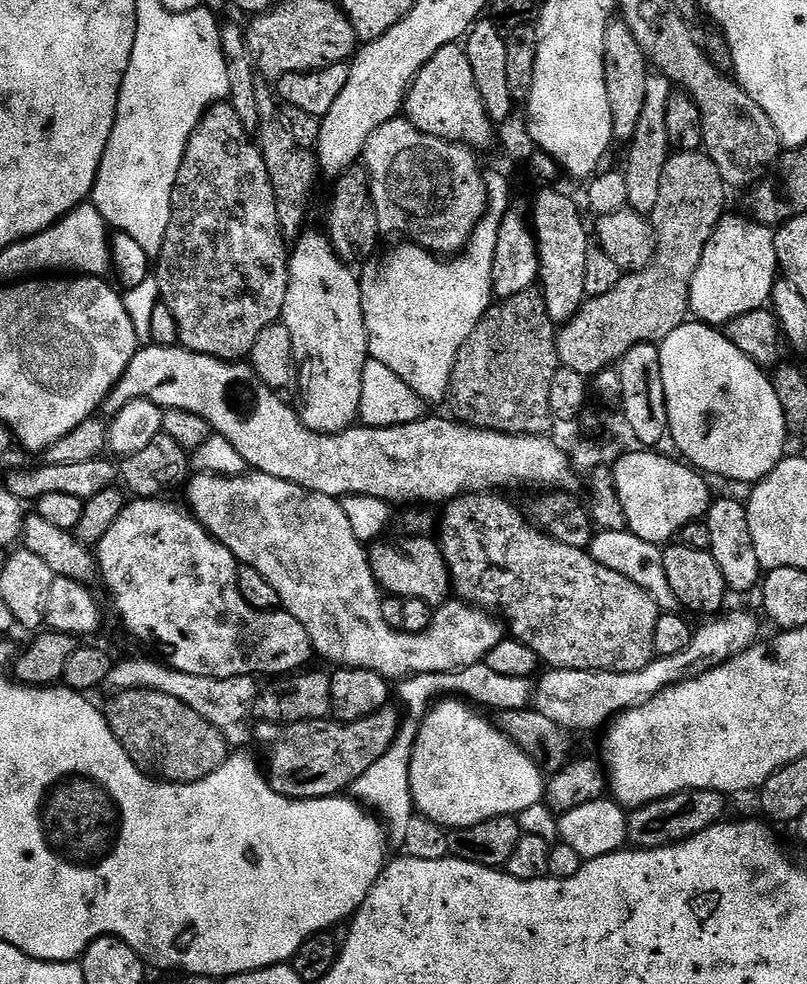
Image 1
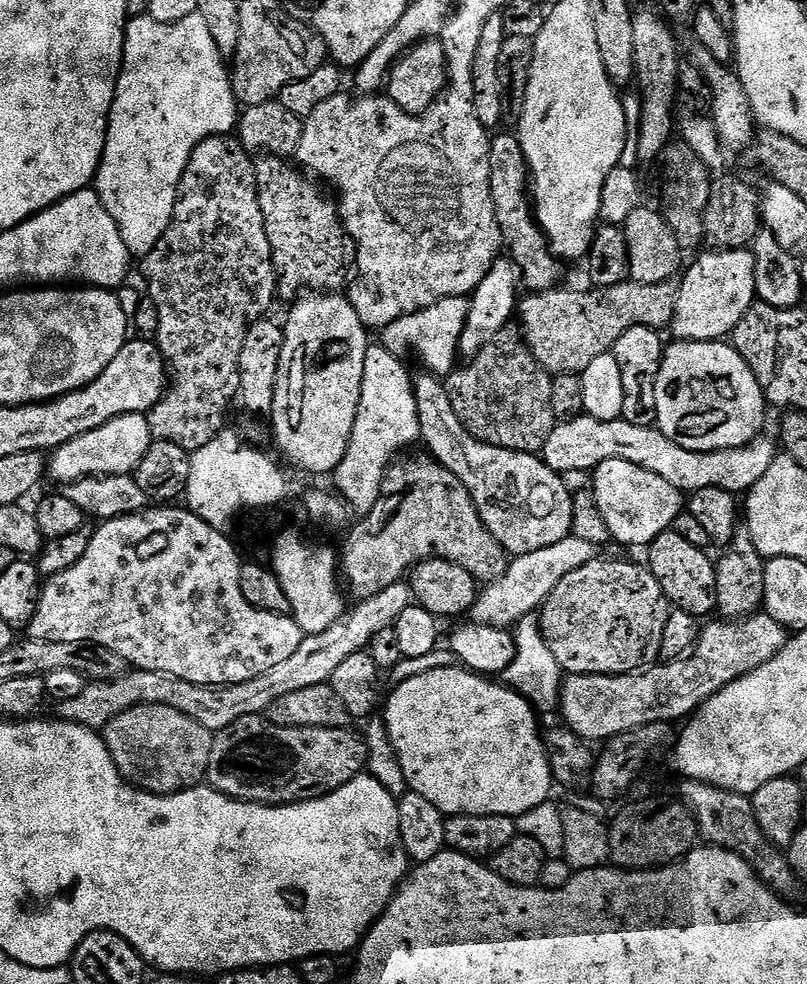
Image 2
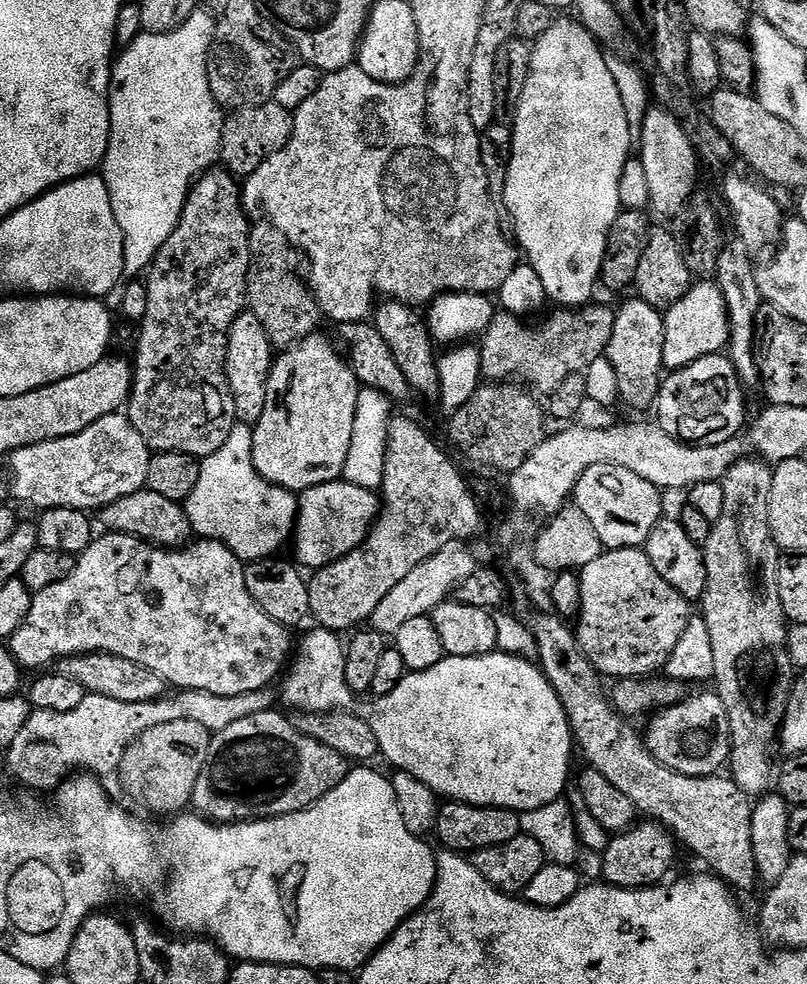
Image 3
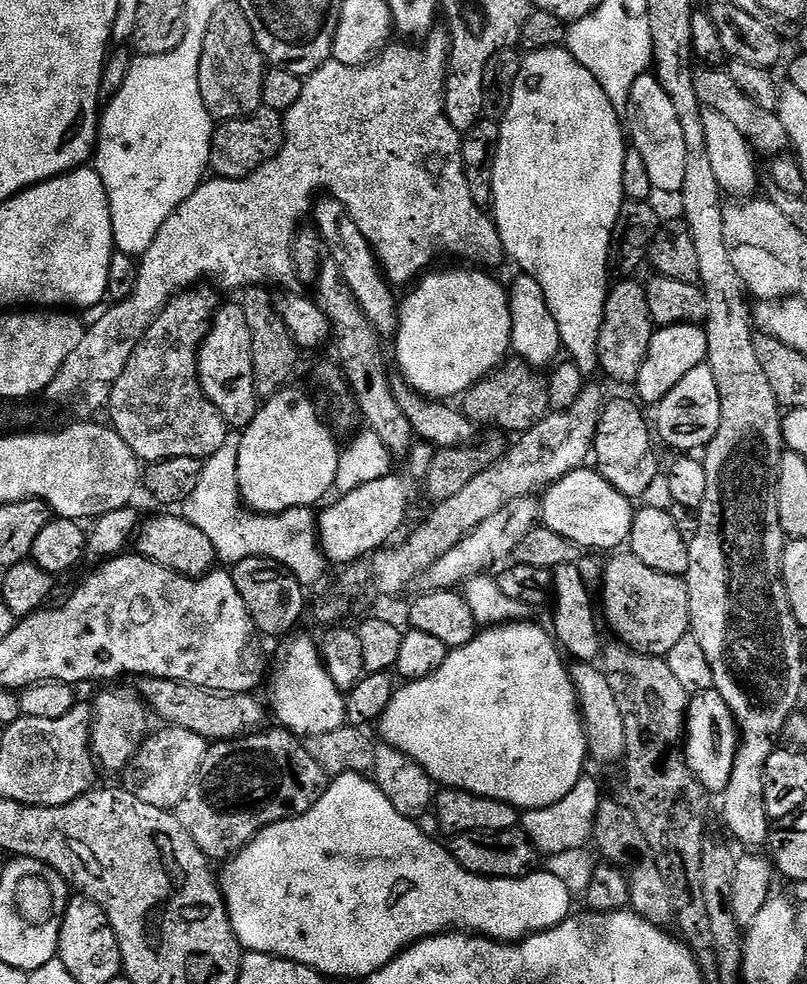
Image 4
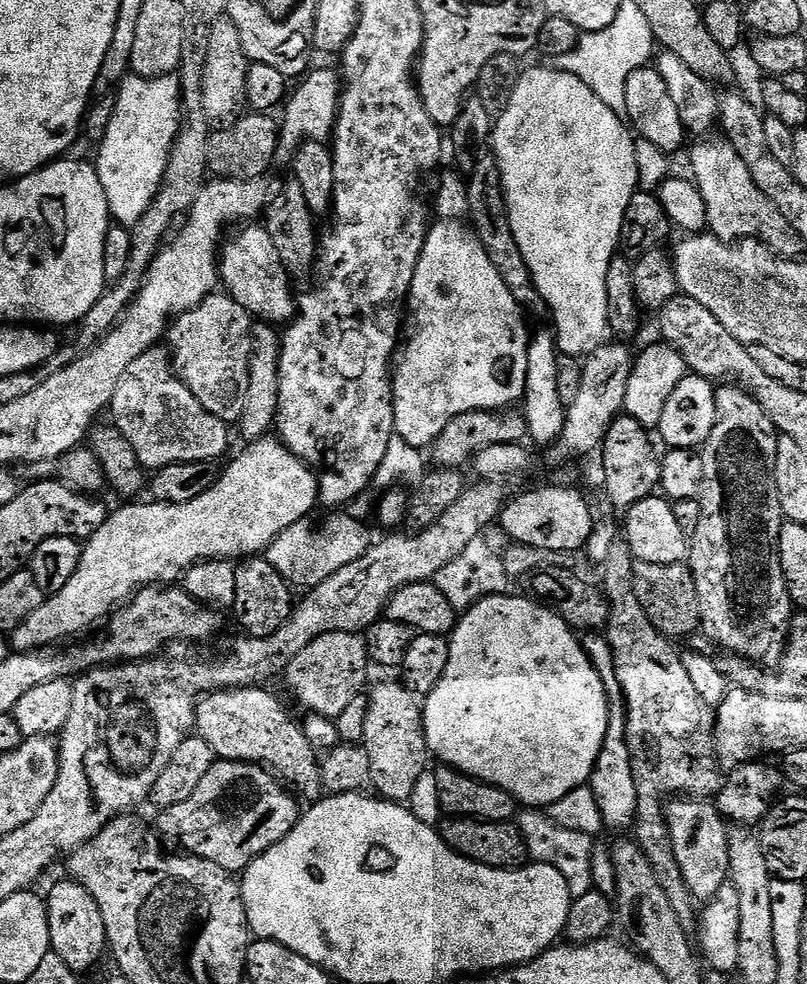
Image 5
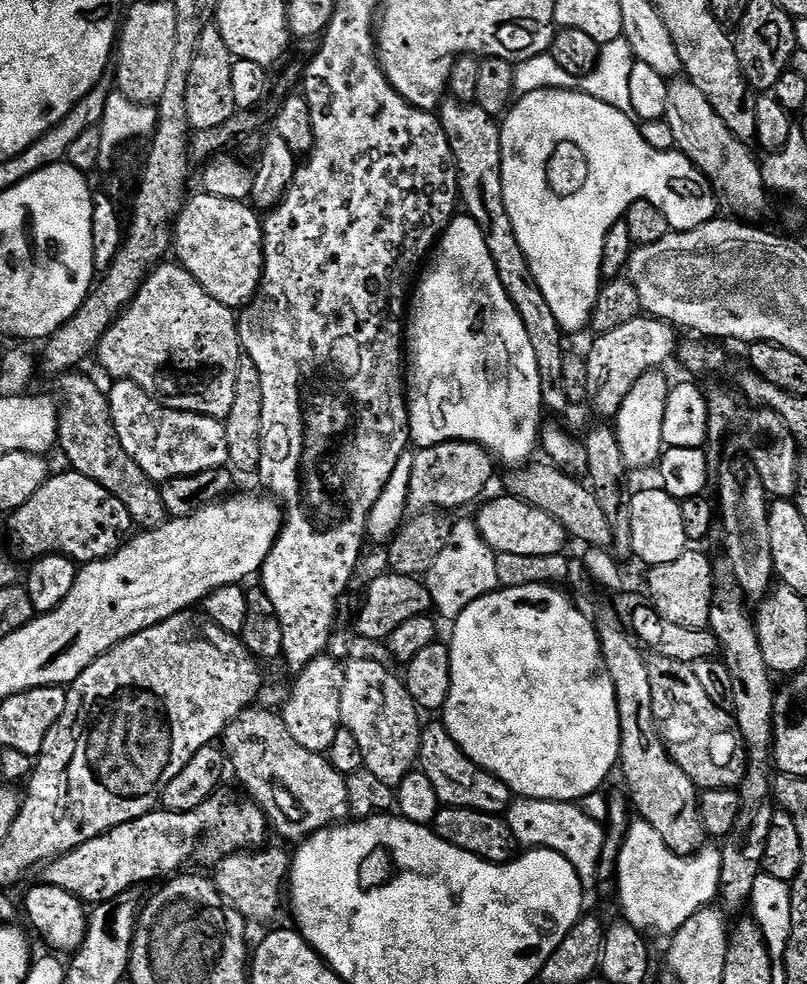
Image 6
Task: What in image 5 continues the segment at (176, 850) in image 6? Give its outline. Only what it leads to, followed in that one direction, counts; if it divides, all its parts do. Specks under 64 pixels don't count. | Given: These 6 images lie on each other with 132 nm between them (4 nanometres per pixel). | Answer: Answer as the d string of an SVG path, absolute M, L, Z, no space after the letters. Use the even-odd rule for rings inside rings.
M217 759L186 802L159 813L160 832L170 843L181 844L187 855L240 874L294 830L302 815L299 806L297 797L267 768L241 760Z

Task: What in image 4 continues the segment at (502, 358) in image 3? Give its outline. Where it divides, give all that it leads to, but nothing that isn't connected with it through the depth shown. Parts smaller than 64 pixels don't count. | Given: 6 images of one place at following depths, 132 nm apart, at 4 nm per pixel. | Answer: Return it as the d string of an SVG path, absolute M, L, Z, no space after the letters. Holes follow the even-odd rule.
M519 358L509 359L490 375L483 376L473 388L464 393L462 411L477 426L493 424L504 432L516 432L515 434L529 432L550 411L548 381L526 361Z

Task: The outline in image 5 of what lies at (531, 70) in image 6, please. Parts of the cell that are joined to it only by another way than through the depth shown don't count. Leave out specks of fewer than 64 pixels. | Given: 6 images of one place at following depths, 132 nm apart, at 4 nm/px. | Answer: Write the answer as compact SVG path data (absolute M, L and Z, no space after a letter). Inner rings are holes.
M624 2L606 30L583 33L576 48L570 50L570 54L555 57L554 64L560 71L569 72L586 82L586 86L594 90L596 97L608 107L609 112L620 114L624 112L626 104L626 78L630 78L634 70L645 67L653 59L652 48L656 47L657 42L652 36L650 22L646 22L646 14L642 14L638 6Z

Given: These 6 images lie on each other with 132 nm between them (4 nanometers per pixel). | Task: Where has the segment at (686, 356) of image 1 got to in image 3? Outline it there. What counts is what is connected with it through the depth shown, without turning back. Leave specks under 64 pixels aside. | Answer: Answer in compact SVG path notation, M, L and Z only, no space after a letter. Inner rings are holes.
M727 355L698 358L698 362L669 371L663 377L654 409L655 419L666 434L682 444L718 446L727 440L737 439L745 427L742 391L740 380Z

